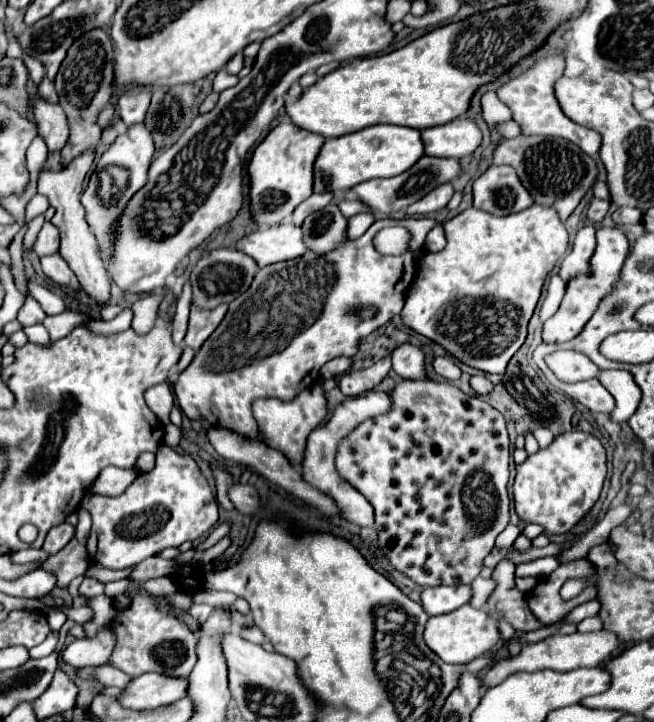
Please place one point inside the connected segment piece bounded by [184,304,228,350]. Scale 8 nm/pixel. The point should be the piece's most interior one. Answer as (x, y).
(202, 324)

